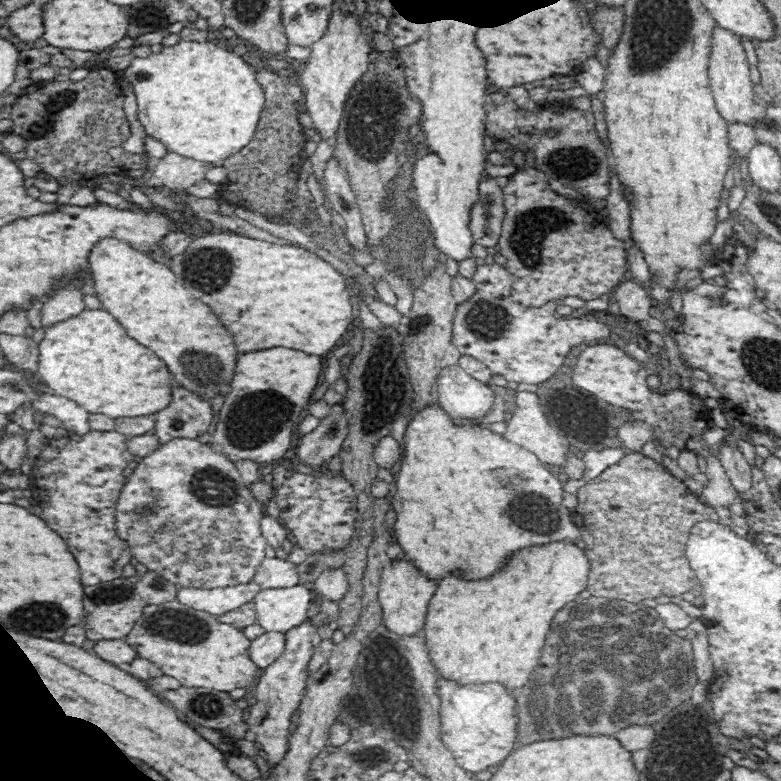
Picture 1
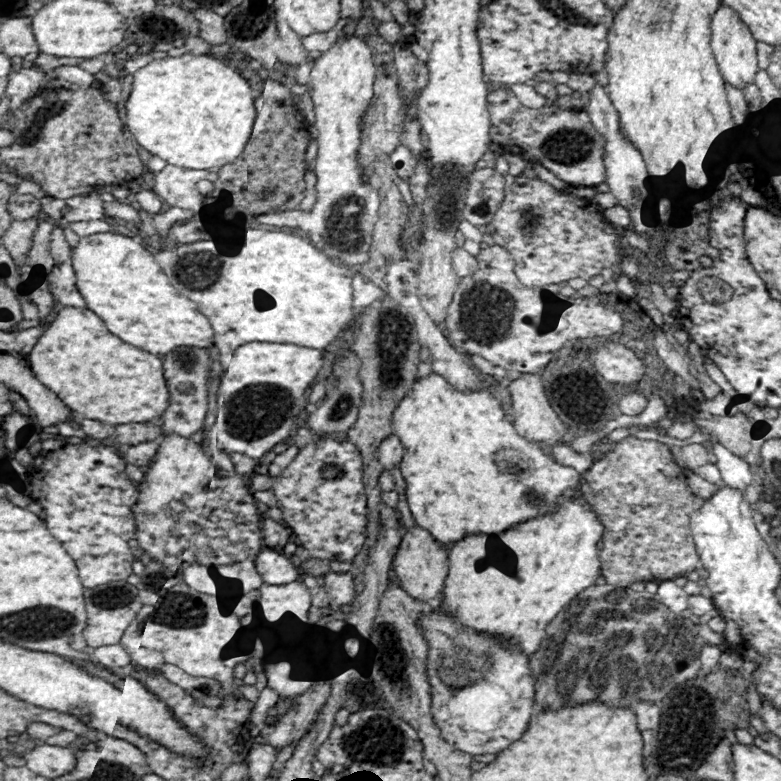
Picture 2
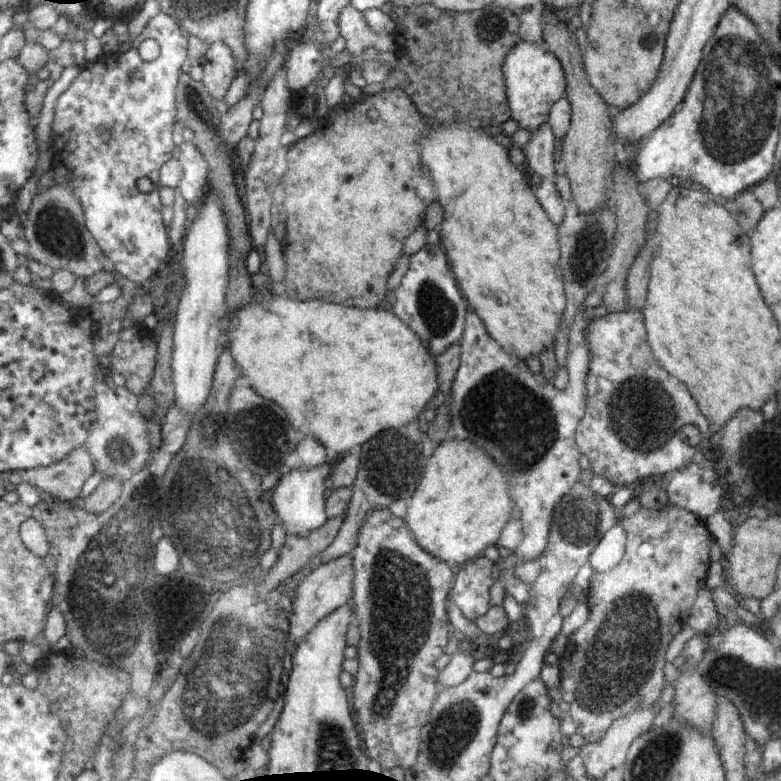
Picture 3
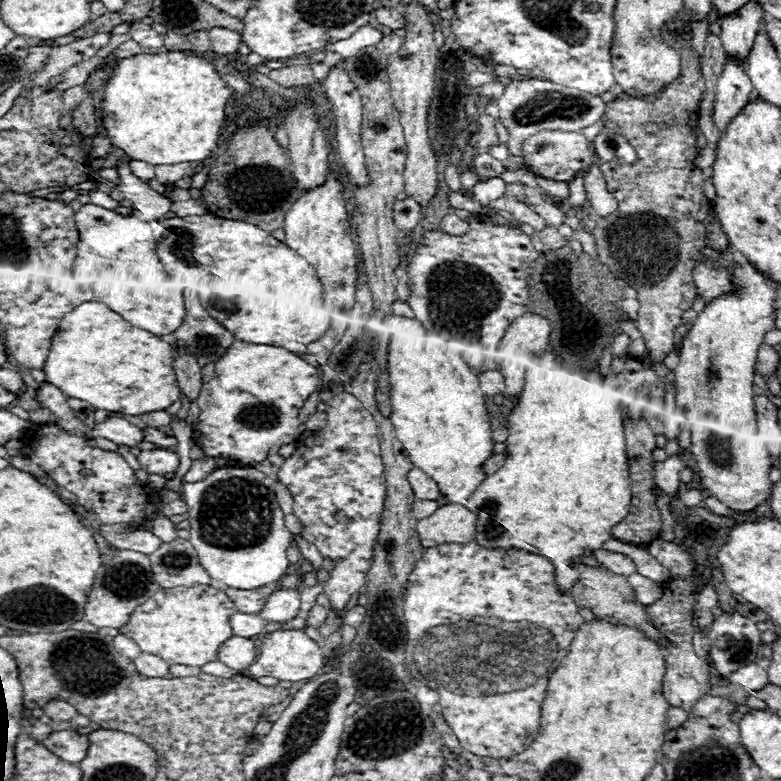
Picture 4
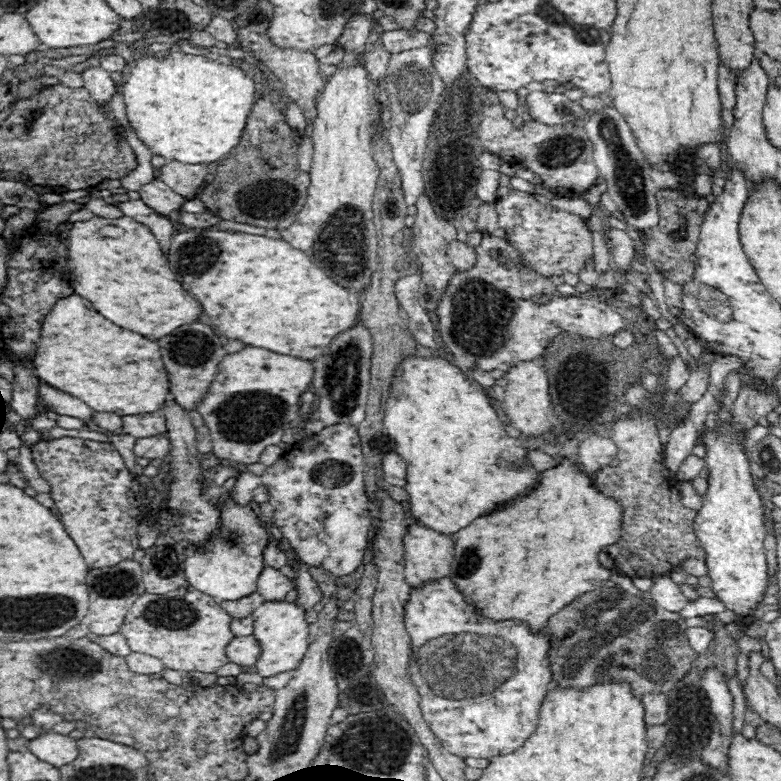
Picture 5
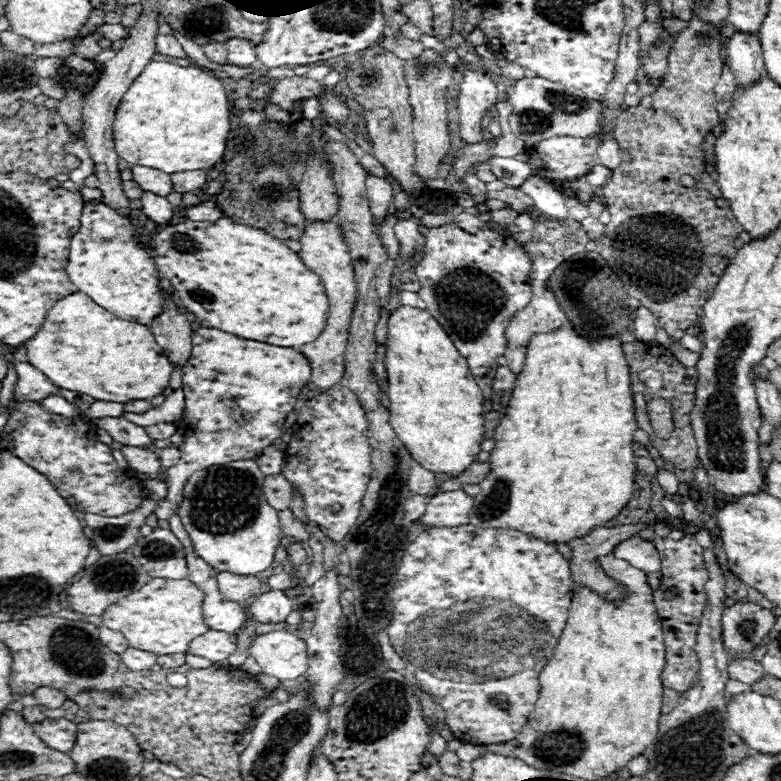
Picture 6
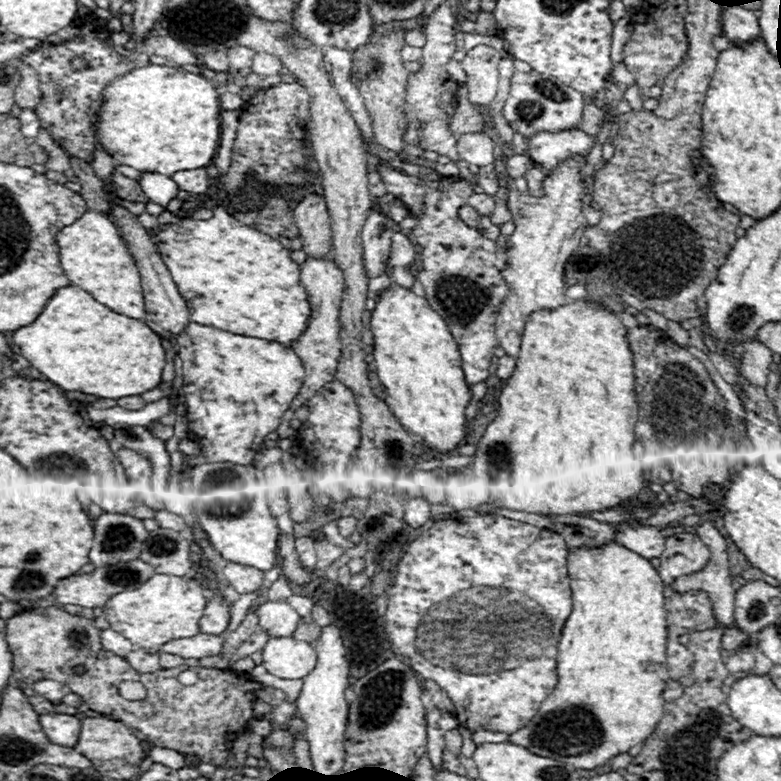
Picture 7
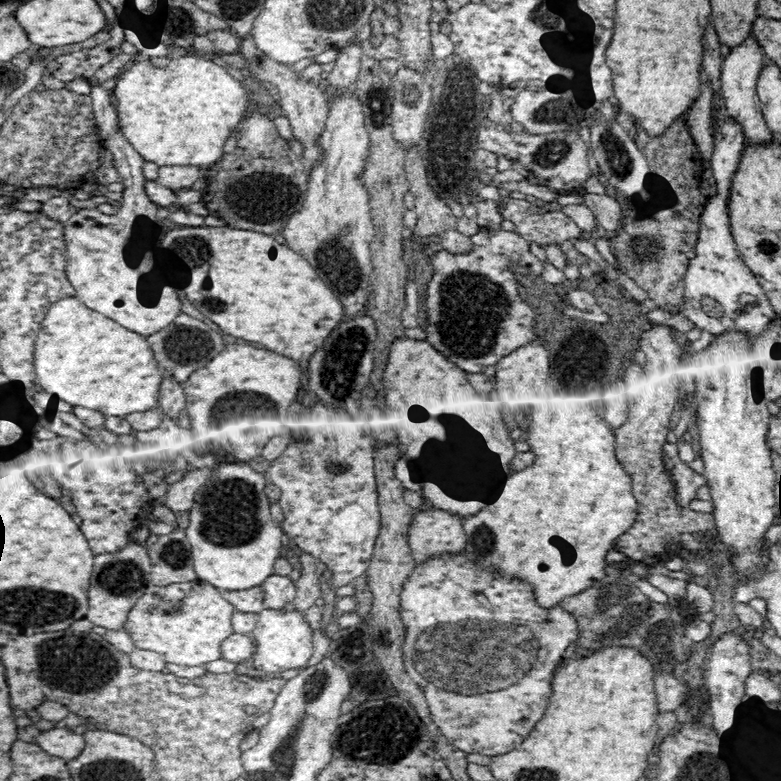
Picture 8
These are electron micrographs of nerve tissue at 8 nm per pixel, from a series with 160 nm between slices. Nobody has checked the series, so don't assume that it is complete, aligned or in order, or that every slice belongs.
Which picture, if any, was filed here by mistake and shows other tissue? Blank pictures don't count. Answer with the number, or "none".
3

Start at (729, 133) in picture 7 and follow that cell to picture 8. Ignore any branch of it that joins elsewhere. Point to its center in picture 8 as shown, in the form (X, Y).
(772, 231)

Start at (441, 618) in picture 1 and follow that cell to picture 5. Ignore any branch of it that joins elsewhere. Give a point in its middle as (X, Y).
(525, 564)

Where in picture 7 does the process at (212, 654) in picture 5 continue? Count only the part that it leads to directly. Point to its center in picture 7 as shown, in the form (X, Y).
(166, 609)

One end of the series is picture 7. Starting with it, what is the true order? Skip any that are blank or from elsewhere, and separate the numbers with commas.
7, 6, 4, 8, 5, 2, 1

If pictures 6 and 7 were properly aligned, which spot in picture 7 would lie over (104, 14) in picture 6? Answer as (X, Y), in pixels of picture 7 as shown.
(100, 14)

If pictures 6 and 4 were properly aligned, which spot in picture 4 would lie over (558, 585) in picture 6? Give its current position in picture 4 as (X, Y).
(569, 591)

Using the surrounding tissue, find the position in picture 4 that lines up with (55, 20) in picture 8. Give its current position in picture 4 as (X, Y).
(49, 13)

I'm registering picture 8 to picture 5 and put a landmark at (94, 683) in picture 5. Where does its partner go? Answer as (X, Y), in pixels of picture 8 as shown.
(99, 682)

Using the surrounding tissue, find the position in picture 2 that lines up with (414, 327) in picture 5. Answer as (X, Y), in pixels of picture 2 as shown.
(416, 319)

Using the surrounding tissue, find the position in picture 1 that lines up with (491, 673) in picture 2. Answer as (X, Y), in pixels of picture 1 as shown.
(489, 681)

